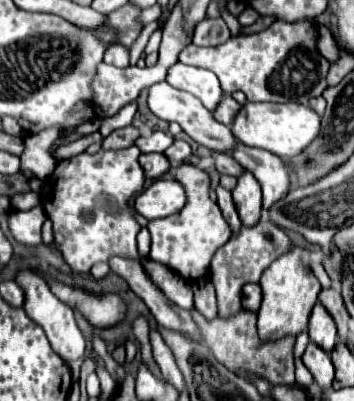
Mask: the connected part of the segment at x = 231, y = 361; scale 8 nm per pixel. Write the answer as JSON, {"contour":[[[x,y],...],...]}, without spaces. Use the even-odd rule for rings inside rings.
{"contour":[[[242,308],[230,318],[216,318],[216,322],[206,322],[196,310],[192,310],[192,318],[198,322],[206,344],[214,352],[214,356],[226,364],[228,368],[244,374],[258,374],[268,378],[272,384],[294,384],[294,336],[284,336],[274,342],[264,342],[258,338],[256,330],[256,312]]]}

